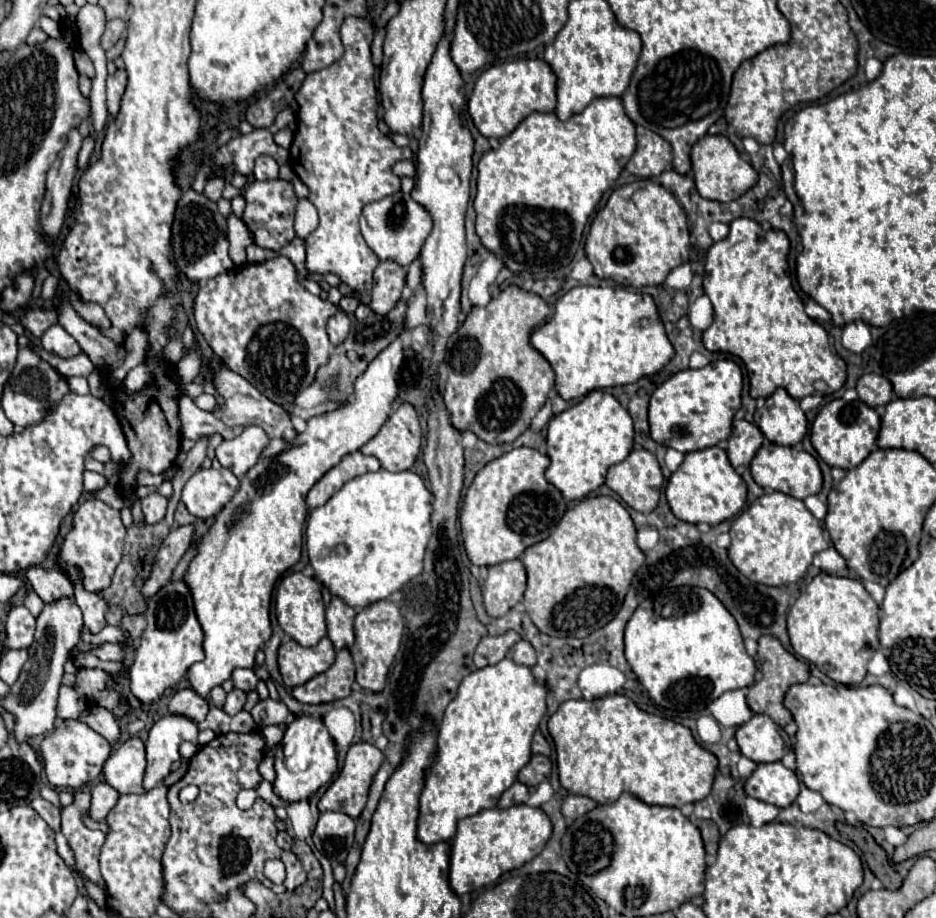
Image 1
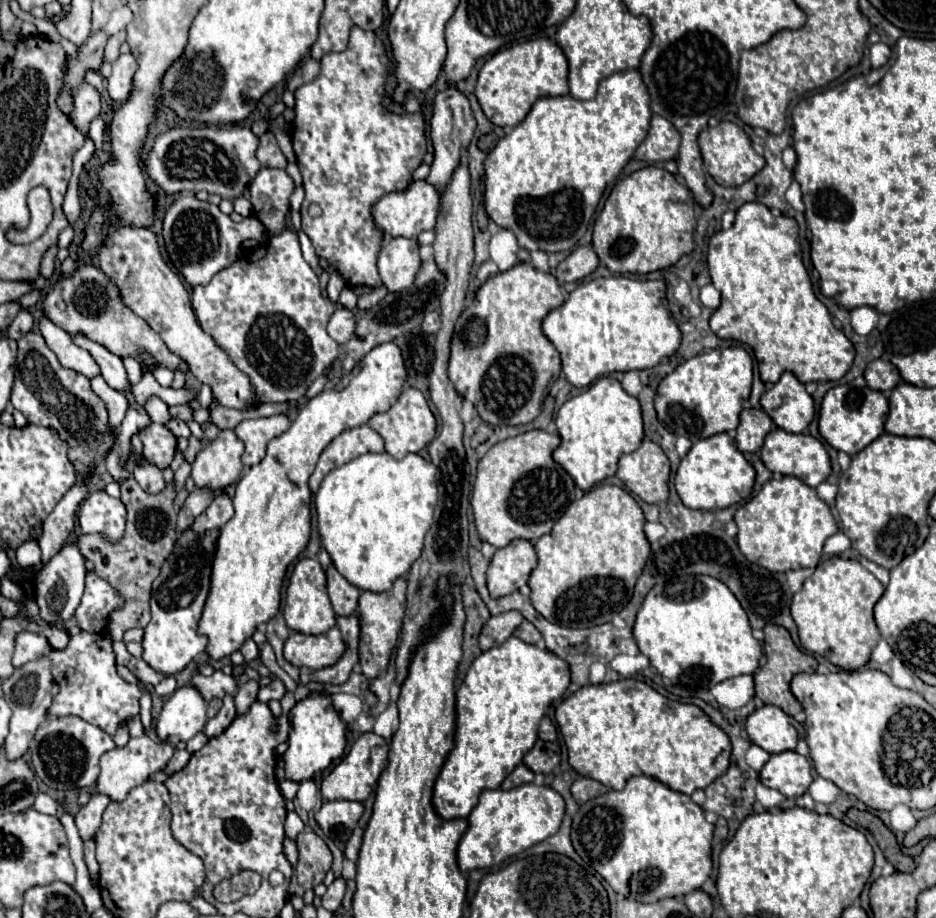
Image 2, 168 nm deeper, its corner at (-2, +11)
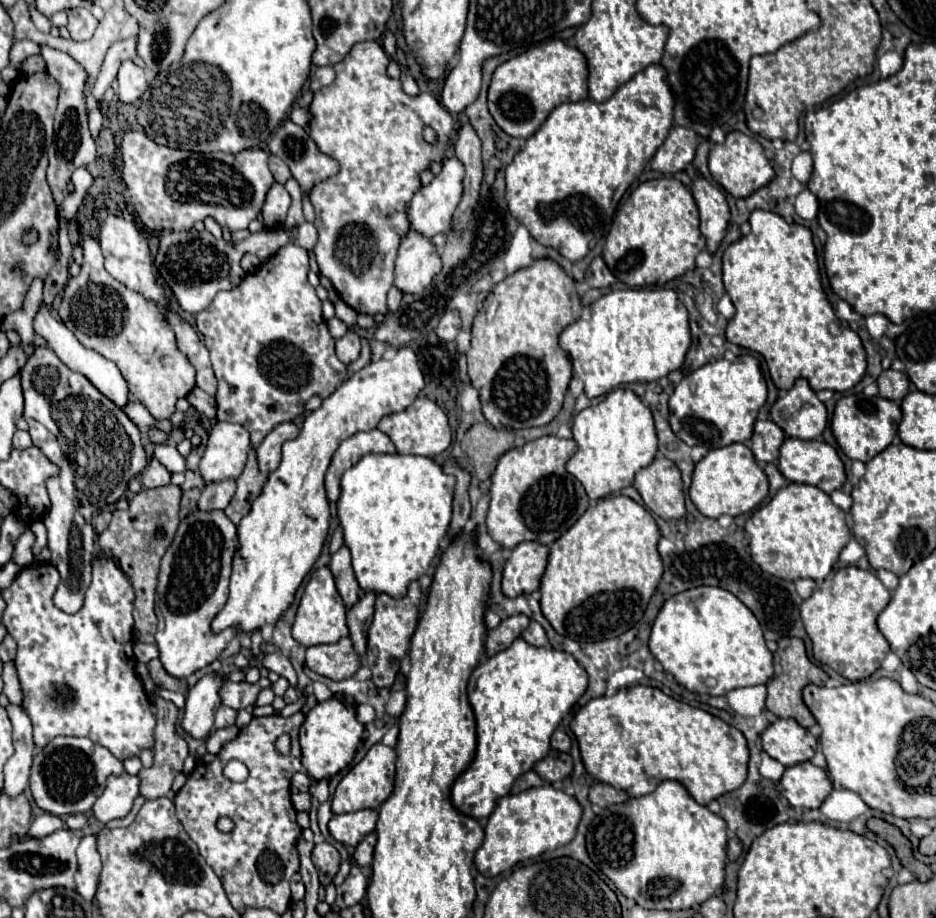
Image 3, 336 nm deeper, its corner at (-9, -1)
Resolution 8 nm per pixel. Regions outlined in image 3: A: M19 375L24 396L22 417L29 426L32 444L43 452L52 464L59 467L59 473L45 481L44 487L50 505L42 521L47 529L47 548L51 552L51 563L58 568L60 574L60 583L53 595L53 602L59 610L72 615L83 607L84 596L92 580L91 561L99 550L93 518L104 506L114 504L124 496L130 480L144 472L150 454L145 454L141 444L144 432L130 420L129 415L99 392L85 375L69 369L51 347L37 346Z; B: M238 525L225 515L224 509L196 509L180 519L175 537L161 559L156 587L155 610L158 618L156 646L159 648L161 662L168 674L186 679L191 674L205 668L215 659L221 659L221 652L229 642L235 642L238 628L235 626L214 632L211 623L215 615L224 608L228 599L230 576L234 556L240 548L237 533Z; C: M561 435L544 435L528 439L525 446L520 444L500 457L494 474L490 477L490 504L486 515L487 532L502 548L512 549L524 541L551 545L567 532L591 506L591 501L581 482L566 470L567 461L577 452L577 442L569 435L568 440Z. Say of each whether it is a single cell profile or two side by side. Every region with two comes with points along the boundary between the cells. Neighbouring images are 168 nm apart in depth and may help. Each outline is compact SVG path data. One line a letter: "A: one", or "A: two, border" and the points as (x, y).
A: one
B: one
C: one

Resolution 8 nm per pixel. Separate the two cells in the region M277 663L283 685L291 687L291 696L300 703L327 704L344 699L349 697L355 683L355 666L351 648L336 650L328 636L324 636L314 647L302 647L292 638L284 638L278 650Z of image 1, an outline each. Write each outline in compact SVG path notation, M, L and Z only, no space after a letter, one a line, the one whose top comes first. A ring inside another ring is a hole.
M328 636L314 647L302 647L286 637L278 650L277 663L286 687L299 687L327 671L334 664L337 650Z
M351 648L337 650L334 664L310 681L291 688L291 696L300 703L331 703L349 697L355 683L355 666Z

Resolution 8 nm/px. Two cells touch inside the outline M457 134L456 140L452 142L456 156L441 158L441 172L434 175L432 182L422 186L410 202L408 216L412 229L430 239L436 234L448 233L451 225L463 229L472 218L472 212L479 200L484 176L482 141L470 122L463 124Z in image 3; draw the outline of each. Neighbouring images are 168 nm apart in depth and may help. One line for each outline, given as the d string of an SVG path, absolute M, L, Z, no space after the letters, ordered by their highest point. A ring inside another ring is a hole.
M471 123L463 124L458 130L456 140L453 140L456 157L461 160L466 174L463 180L463 196L455 210L453 225L463 229L472 218L472 212L480 196L481 182L484 176L482 162L482 141Z
M453 156L453 158L441 158L441 162L443 165L441 172L434 175L432 182L426 184L426 186L422 186L422 188L413 195L408 213L412 229L423 233L423 236L427 236L427 238L430 239L436 234L442 232L448 233L451 225L453 225L452 219L455 210L464 192L463 180L466 170L461 160Z

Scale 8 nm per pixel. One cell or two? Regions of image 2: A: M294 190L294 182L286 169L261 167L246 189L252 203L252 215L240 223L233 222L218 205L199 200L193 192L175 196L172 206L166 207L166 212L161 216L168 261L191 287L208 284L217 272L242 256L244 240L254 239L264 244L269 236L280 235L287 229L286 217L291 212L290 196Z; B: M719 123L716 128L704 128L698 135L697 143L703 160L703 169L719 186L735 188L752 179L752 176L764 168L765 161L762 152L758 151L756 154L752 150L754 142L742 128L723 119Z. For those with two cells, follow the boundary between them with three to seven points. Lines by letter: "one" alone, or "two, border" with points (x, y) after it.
A: two, border (250, 215), (253, 215), (264, 226), (269, 235)
B: one

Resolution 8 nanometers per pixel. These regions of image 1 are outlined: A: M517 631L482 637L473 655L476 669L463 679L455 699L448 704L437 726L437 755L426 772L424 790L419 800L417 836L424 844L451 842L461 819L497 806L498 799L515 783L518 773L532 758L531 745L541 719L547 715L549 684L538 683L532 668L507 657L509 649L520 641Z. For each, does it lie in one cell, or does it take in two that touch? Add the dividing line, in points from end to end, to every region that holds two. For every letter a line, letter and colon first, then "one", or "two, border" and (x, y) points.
A: two, border (506, 656), (494, 664), (476, 668)

